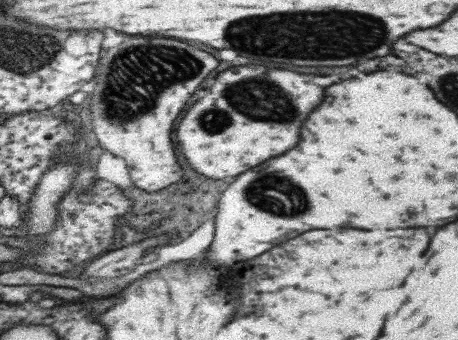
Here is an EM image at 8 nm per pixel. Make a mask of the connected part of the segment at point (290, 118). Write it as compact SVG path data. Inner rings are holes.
M235 66L229 70L223 70L213 86L209 88L209 94L199 98L179 120L175 128L175 140L181 148L183 158L187 164L213 180L223 180L227 176L237 176L265 160L267 156L279 156L287 150L291 150L299 142L299 128L307 114L321 104L323 100L323 88L313 84L305 74L289 72L289 70L269 70L265 66Z

